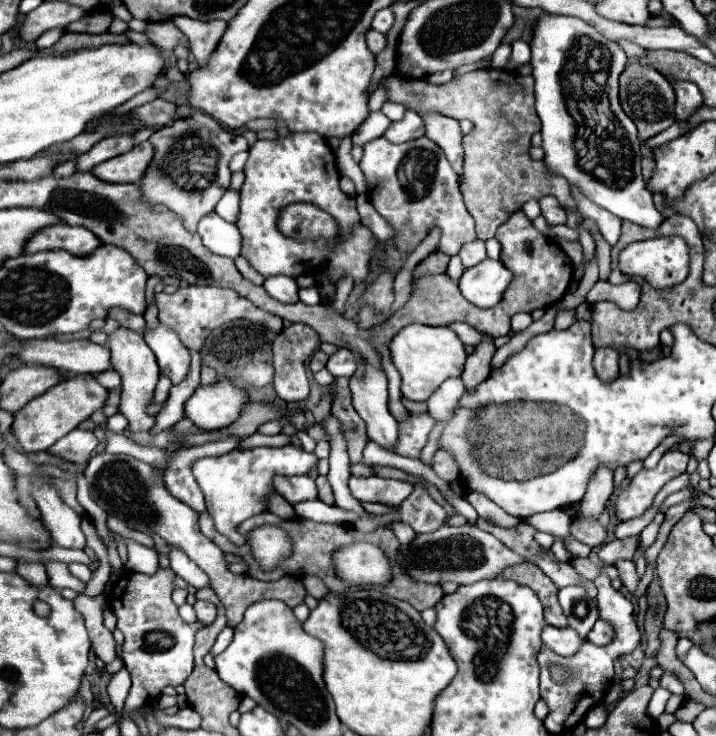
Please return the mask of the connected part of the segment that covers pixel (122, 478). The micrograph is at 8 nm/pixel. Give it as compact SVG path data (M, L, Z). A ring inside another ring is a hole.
M102 451L90 459L84 475L86 475L88 487L90 487L90 497L108 515L114 513L114 517L122 519L128 529L136 529L142 533L156 533L170 547L184 551L210 577L212 589L216 591L218 599L222 601L222 605L226 609L228 627L238 625L244 615L244 609L248 609L252 603L256 603L260 599L280 599L288 607L296 607L304 601L306 589L294 577L284 577L276 583L264 583L264 581L256 581L246 575L232 573L228 569L222 549L200 533L198 513L194 509L190 509L188 505L184 505L182 501L178 501L174 495L170 495L170 491L166 489L166 483L158 481L154 477L156 473L154 473L152 465L148 465L140 459L128 457L128 455L110 455L110 453Z

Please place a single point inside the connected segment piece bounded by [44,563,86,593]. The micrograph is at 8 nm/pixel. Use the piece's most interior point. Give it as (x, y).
(60, 577)

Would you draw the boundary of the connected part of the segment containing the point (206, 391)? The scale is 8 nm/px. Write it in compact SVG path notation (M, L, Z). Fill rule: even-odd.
M218 381L210 387L198 387L186 401L184 417L198 429L222 429L230 425L246 407L248 397L242 389L236 389L230 381Z

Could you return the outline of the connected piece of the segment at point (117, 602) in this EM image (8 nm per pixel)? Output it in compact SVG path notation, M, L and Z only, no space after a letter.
M158 569L154 575L144 573L126 573L120 581L114 581L110 593L110 605L114 615L118 617L118 629L124 633L122 643L122 661L132 677L130 695L126 699L124 711L132 709L156 699L164 687L178 687L186 681L186 677L194 669L194 635L200 623L186 625L178 615L178 607L172 601L172 569Z

